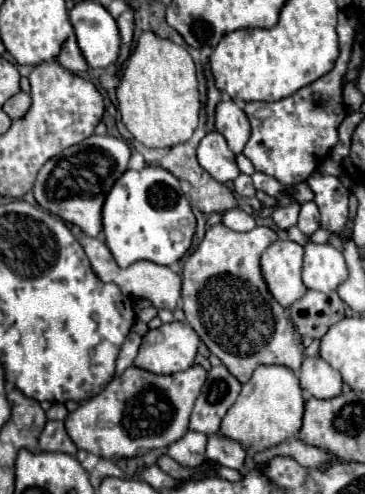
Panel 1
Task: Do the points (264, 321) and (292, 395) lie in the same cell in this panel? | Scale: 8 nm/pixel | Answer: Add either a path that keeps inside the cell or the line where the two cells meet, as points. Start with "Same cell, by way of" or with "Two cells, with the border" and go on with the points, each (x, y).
Two cells, with the border (242, 384), (247, 383), (252, 378), (254, 371), (260, 365), (283, 365), (284, 367), (288, 367), (288, 369), (291, 369), (295, 374), (298, 375)

